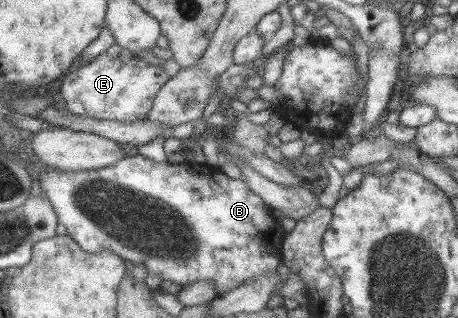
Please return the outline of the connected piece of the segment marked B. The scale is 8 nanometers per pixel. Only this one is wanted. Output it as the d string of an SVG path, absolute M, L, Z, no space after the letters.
M130 153L128 156L114 161L106 168L62 171L60 168L49 167L42 171L37 178L39 178L42 193L46 195L46 198L50 199L50 203L54 204L54 210L57 210L61 224L68 229L68 234L73 236L84 250L92 254L98 254L109 248L114 254L118 254L122 259L131 262L133 266L142 264L148 274L160 276L161 280L170 280L170 282L181 286L200 280L211 280L214 283L216 294L221 296L225 292L232 291L243 282L260 278L263 272L272 274L281 260L281 242L286 232L280 226L279 220L272 218L272 214L269 214L271 210L262 203L257 194L254 194L241 178L232 179L226 177L226 174L214 166L196 162L159 163L151 158Z

